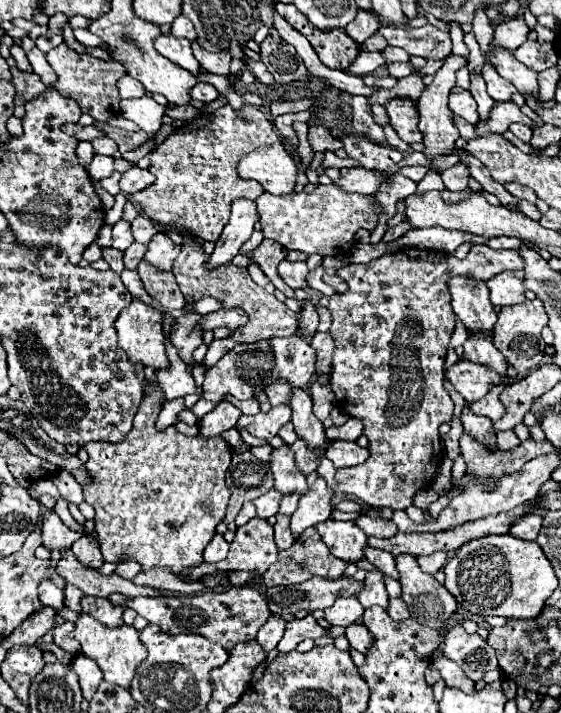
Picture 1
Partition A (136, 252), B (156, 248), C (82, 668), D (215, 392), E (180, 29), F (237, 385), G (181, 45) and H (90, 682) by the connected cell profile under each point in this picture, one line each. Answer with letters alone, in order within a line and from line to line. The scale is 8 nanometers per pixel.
A
B
C H
D F
E
G

